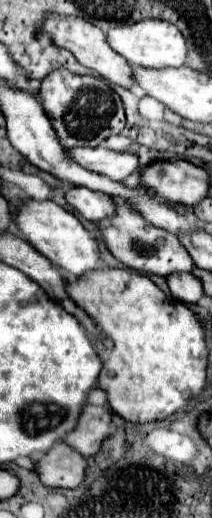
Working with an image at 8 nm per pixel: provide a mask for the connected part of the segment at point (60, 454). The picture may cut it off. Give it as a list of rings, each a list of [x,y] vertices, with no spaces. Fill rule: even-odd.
[[[64,441],[56,443],[38,461],[38,477],[48,487],[78,487],[84,481],[86,459]]]

